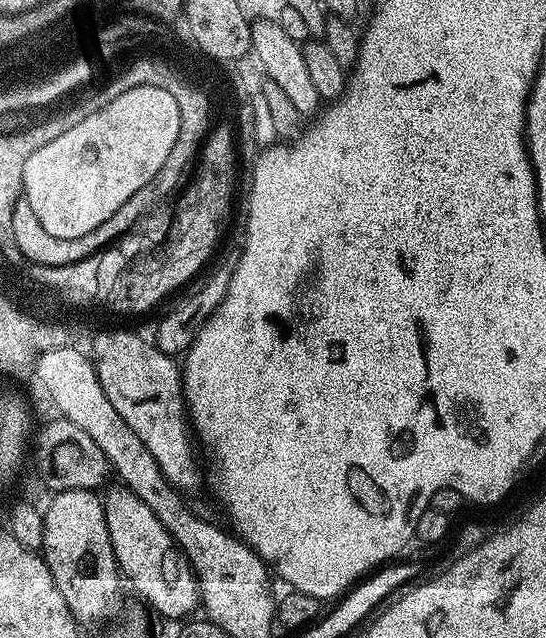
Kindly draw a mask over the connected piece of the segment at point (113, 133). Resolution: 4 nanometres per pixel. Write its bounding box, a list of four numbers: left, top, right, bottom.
[22,87,178,239]

